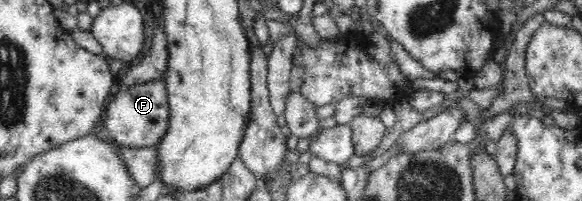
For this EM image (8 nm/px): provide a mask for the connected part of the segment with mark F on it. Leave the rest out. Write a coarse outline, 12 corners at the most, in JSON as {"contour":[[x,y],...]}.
{"contour":[[164,78],[119,87],[105,125],[113,141],[156,147],[169,122]]}

